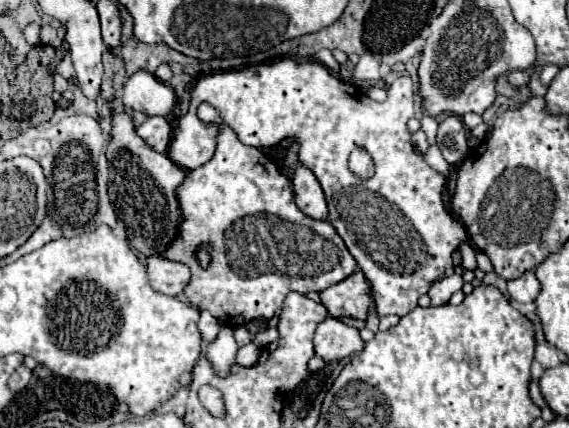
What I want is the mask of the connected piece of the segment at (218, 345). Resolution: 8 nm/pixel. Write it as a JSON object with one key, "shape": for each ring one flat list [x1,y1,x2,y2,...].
{"shape":[[224,327,220,331,220,335,216,337,216,341,212,341,208,345,206,357,212,361,216,373,220,377,226,377,230,373,230,367,236,363,236,351,238,351,238,345,234,341,232,329,230,327]]}

